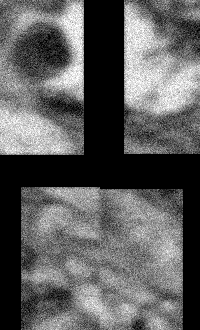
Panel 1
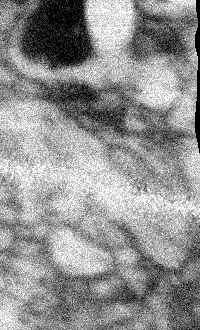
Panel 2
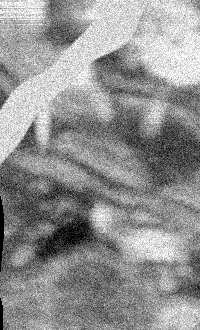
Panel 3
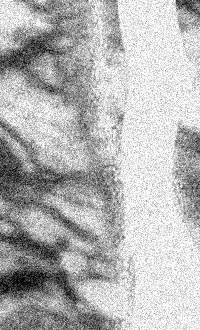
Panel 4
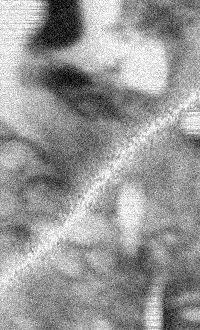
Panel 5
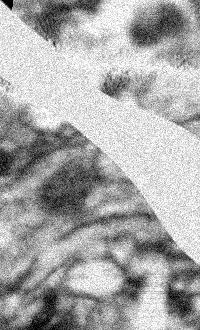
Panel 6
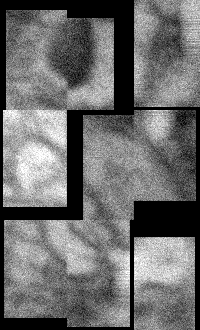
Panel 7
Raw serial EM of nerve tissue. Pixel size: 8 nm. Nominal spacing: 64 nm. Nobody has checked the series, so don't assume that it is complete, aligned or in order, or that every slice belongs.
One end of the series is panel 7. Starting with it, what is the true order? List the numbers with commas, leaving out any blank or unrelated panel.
7, 2, 5, 1, 6, 3, 4

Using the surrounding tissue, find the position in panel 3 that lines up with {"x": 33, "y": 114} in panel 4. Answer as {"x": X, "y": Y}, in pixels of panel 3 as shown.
{"x": 18, "y": 46}

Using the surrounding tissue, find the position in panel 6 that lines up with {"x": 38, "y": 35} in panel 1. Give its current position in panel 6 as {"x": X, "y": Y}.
{"x": 162, "y": 9}

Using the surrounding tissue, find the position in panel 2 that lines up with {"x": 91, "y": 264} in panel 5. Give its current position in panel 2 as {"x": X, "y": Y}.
{"x": 96, "y": 297}

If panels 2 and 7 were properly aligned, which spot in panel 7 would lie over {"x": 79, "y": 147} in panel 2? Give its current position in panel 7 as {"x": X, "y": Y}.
{"x": 117, "y": 148}

